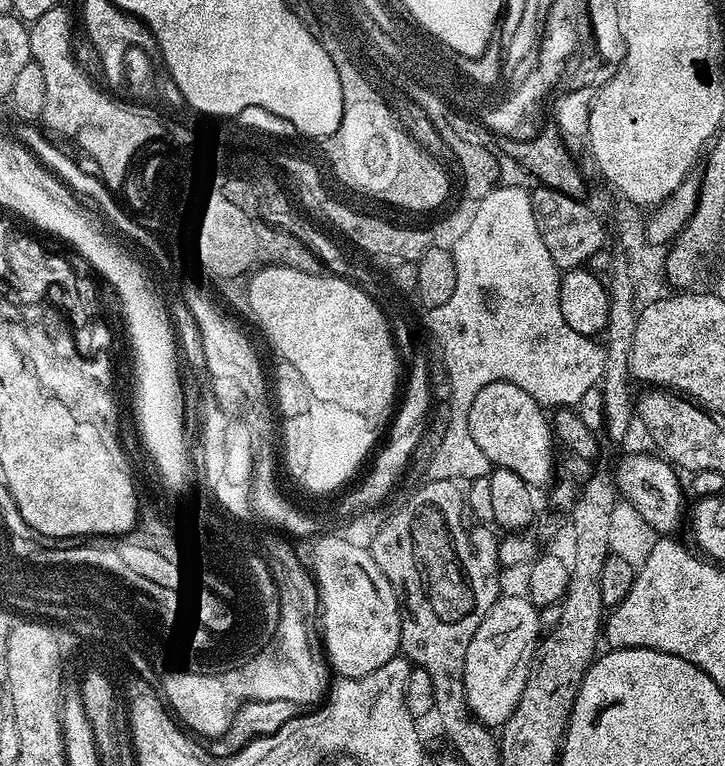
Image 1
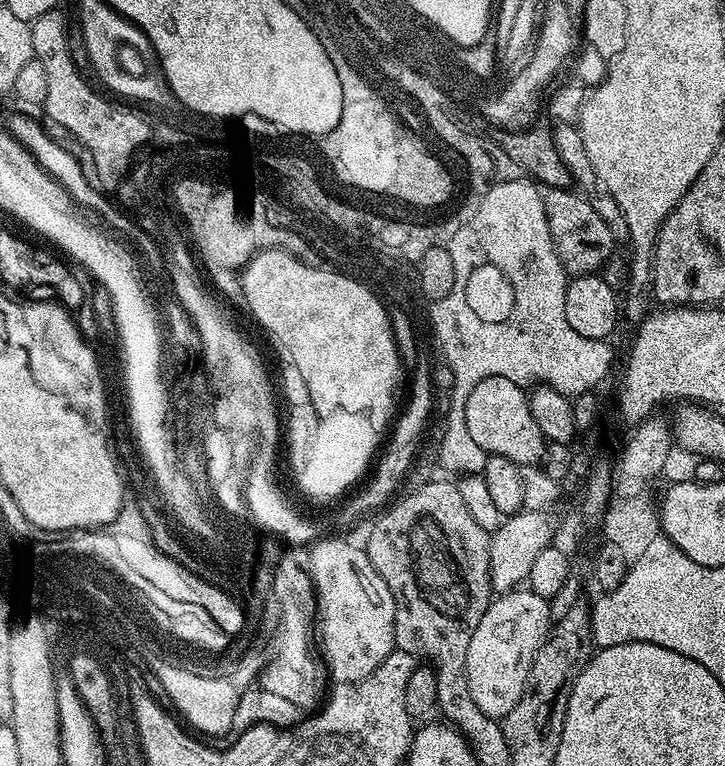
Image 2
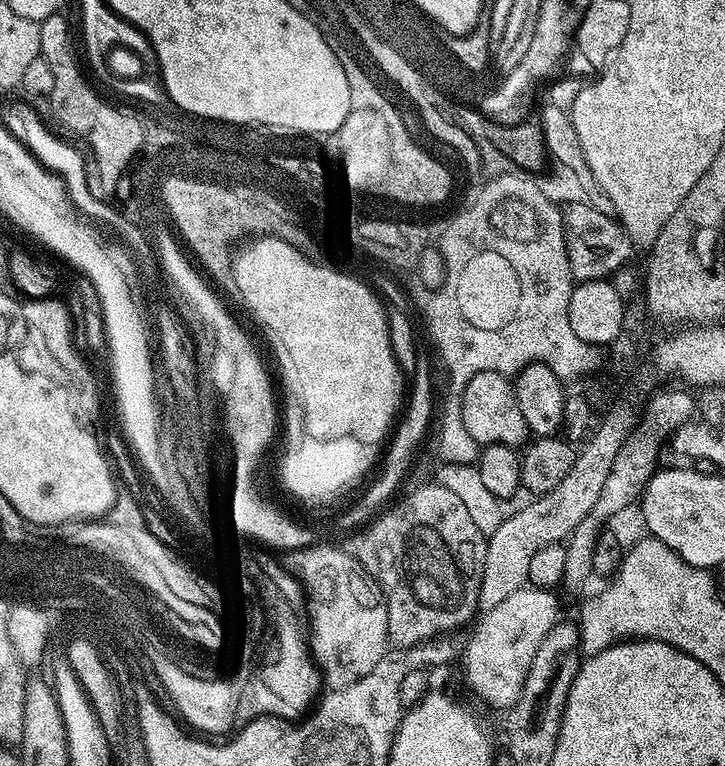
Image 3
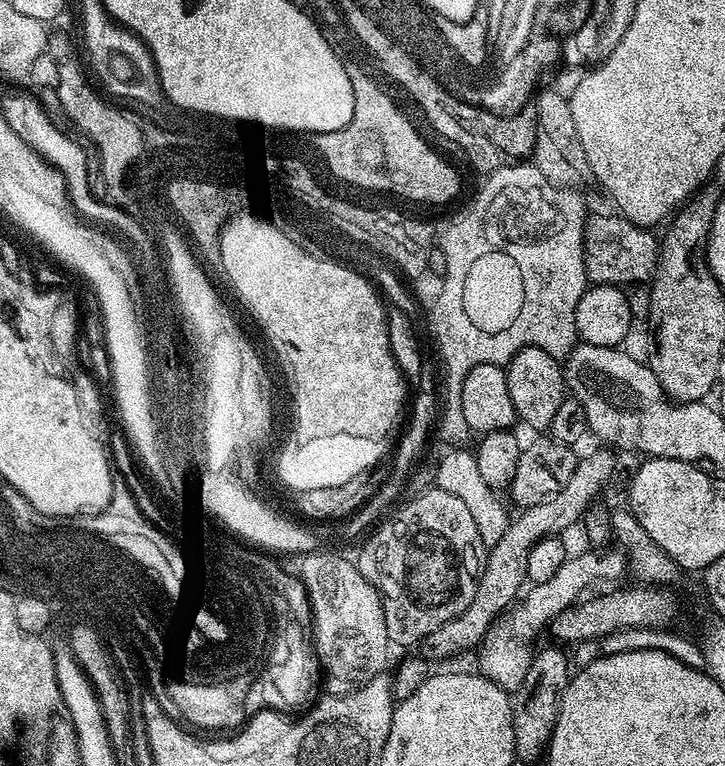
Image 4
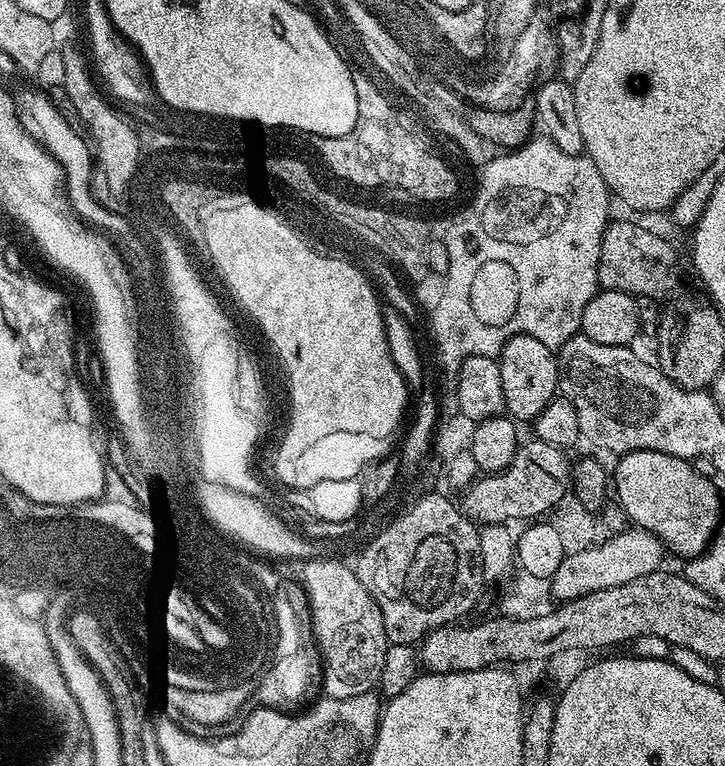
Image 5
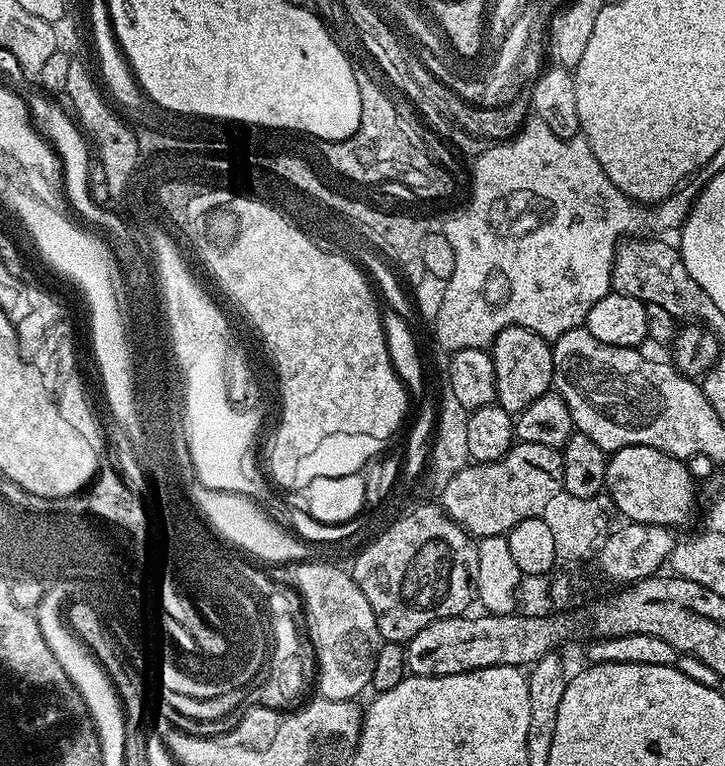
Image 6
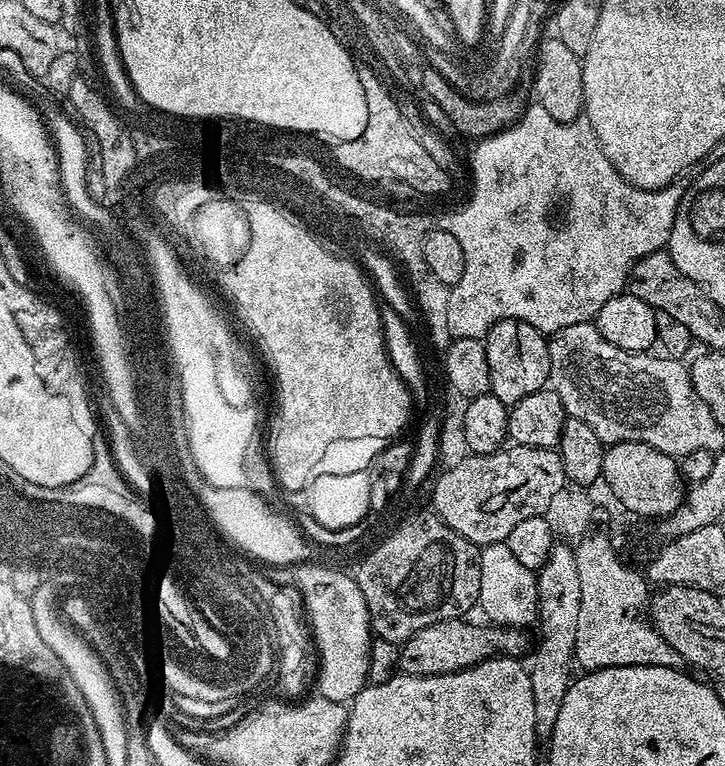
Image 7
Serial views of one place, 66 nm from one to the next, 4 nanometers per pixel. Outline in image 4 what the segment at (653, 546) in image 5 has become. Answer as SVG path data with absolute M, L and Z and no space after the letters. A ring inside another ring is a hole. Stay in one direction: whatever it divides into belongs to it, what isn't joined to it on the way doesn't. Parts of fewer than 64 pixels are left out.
M587 550L582 554L578 554L577 557L570 557L562 562L562 566L558 566L558 574L554 574L554 578L550 578L547 582L542 582L541 584L532 584L531 587L517 599L510 614L497 620L496 623L492 625L490 631L484 635L484 640L480 644L477 653L477 655L479 655L479 673L486 676L489 680L495 681L496 684L499 684L509 692L517 691L521 685L524 684L526 674L532 665L534 648L531 648L531 644L535 642L536 635L538 635L543 628L545 631L556 616L577 603L577 601L587 593L584 591L586 591L591 584L600 584L603 580L616 580L623 572L626 572L625 553L620 550L617 550L617 552L610 551L611 550Z

